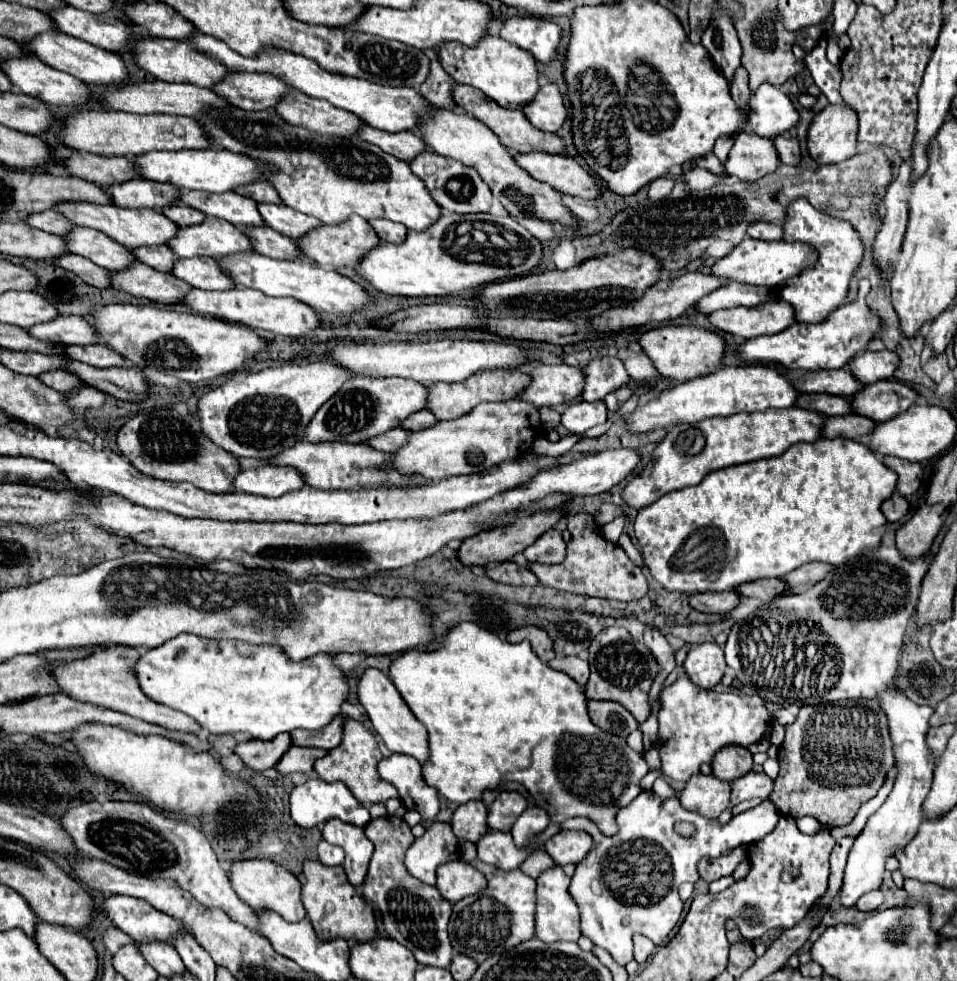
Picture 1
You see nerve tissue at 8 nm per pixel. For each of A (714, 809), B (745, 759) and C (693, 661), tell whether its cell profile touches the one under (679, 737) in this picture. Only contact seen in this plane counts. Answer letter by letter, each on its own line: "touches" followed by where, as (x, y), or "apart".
A: touches (689, 778)
B: touches (724, 748)
C: touches (695, 683)

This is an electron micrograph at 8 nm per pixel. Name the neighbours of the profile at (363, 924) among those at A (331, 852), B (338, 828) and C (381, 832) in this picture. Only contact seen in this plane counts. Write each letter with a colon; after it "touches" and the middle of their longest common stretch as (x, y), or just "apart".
A: touches (327, 865)
B: touches (346, 876)
C: touches (368, 902)

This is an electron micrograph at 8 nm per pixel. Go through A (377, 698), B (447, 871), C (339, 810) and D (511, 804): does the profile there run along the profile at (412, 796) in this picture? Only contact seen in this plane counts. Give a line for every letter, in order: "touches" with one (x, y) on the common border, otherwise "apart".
A: touches (409, 755)
B: apart
C: apart
D: apart

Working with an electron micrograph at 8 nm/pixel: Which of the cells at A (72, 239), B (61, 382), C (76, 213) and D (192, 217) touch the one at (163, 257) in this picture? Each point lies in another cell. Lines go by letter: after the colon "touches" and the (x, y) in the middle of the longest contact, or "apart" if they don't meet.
A: touches (132, 255)
B: apart
C: touches (148, 245)
D: apart

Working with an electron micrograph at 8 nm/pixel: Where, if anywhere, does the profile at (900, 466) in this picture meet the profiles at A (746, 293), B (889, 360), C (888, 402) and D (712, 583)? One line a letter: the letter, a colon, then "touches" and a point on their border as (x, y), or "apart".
A: apart
B: apart
C: apart
D: touches (893, 471)

